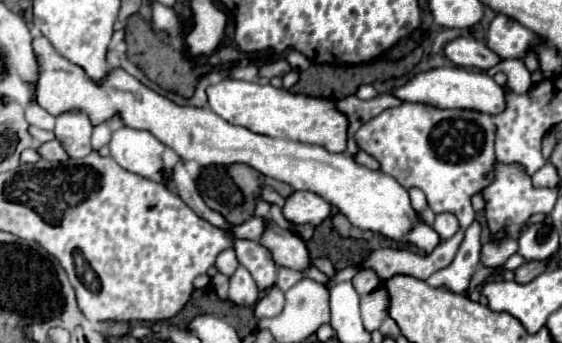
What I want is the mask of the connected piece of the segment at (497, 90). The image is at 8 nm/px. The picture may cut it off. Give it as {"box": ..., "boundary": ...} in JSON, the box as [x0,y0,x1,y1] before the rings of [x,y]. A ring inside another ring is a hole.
{"box":[392,68,504,114],"boundary":[[[434,68],[428,72],[422,72],[408,80],[406,86],[396,88],[392,94],[398,96],[404,102],[426,102],[438,108],[466,108],[466,110],[478,110],[486,114],[498,114],[504,110],[504,86],[498,86],[492,76],[468,70],[468,68]]]}

